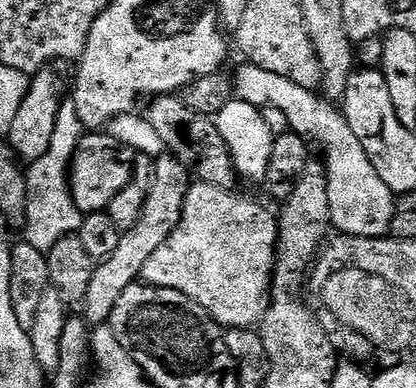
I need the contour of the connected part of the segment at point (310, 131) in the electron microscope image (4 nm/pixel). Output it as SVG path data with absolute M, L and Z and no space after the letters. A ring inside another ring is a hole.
M240 63L240 68L233 72L233 92L236 97L249 102L253 107L260 110L276 107L289 118L291 131L302 136L308 142L316 140L319 143L321 159L327 167L327 194L329 196L329 214L331 223L336 233L344 236L374 236L383 238L391 231L391 218L395 213L396 197L381 182L381 174L373 170L373 162L369 162L369 154L365 154L365 146L357 142L349 122L344 118L342 111L334 103L316 94L312 89L305 86L297 86L297 82L289 82L289 78L281 78L281 74L273 74L273 70L261 70L261 66Z

